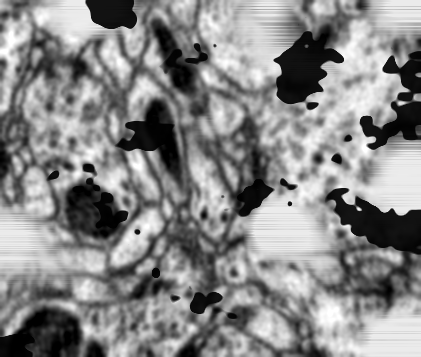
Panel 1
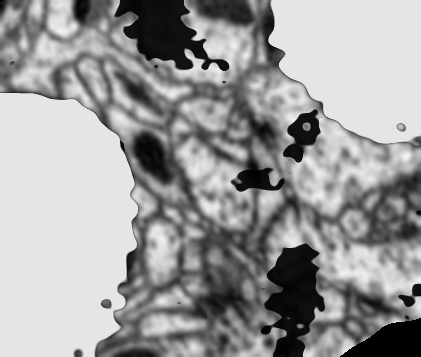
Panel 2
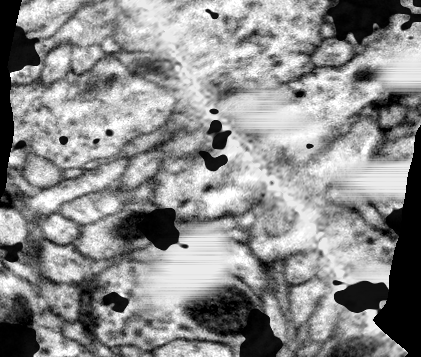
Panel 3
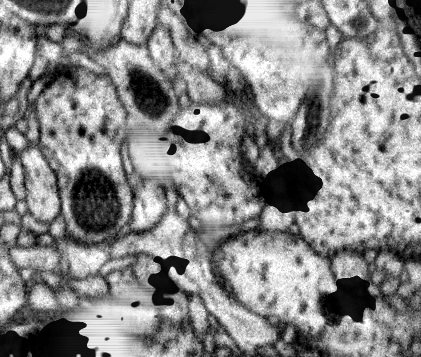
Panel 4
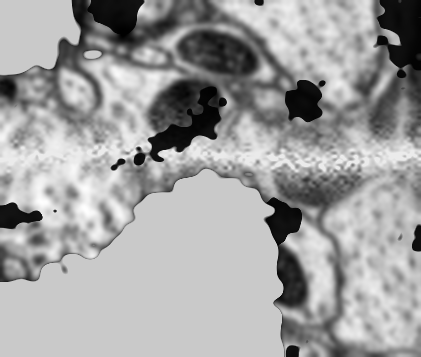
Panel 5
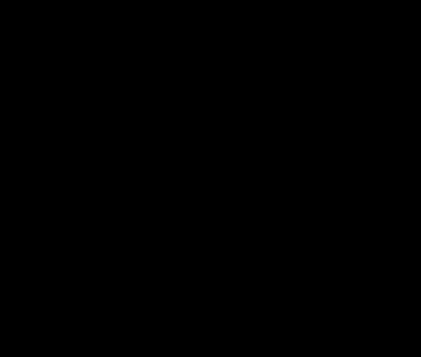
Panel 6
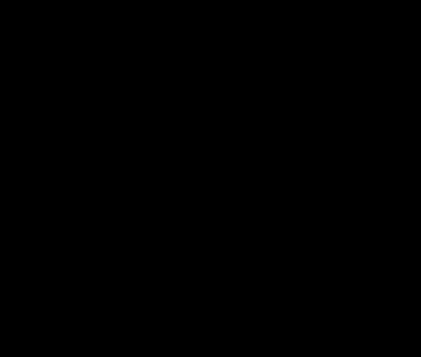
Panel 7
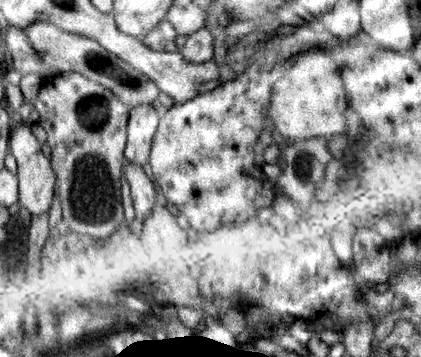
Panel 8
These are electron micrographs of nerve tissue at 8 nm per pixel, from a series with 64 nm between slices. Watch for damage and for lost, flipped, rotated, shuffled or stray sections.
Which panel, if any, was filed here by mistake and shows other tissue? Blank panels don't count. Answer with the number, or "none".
5

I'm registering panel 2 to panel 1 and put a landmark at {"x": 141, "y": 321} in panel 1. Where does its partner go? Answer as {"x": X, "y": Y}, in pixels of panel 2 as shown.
{"x": 224, "y": 343}

